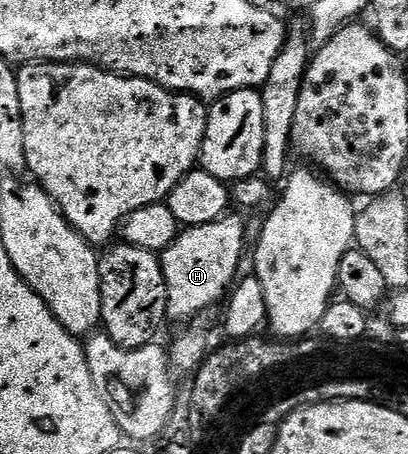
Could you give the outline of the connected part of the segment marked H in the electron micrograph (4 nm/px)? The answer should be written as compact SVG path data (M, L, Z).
M227 213L222 218L212 221L208 225L200 225L199 227L187 227L177 237L176 241L168 247L166 251L161 252L160 258L162 261L162 268L164 269L164 281L168 289L168 305L170 306L168 315L171 320L173 319L190 319L186 321L194 321L197 315L205 313L209 307L214 307L218 302L221 304L223 300L229 296L232 288L235 286L236 280L239 278L240 272L238 270L242 267L242 242L246 239L246 223L240 216L234 215L235 213Z

